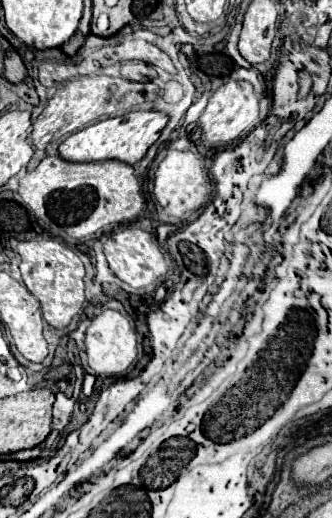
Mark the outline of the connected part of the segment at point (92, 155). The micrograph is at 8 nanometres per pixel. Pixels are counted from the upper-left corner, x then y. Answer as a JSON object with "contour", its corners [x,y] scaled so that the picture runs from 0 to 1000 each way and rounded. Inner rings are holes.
{"contour":[[[395,214],[395,218],[377,218],[370,226],[316,230],[208,261],[178,280],[178,299],[202,311],[238,311],[238,315],[352,307],[383,319],[407,319],[413,311],[431,307],[443,288],[479,268],[503,234],[509,234],[503,218],[479,218],[479,214]]]}

